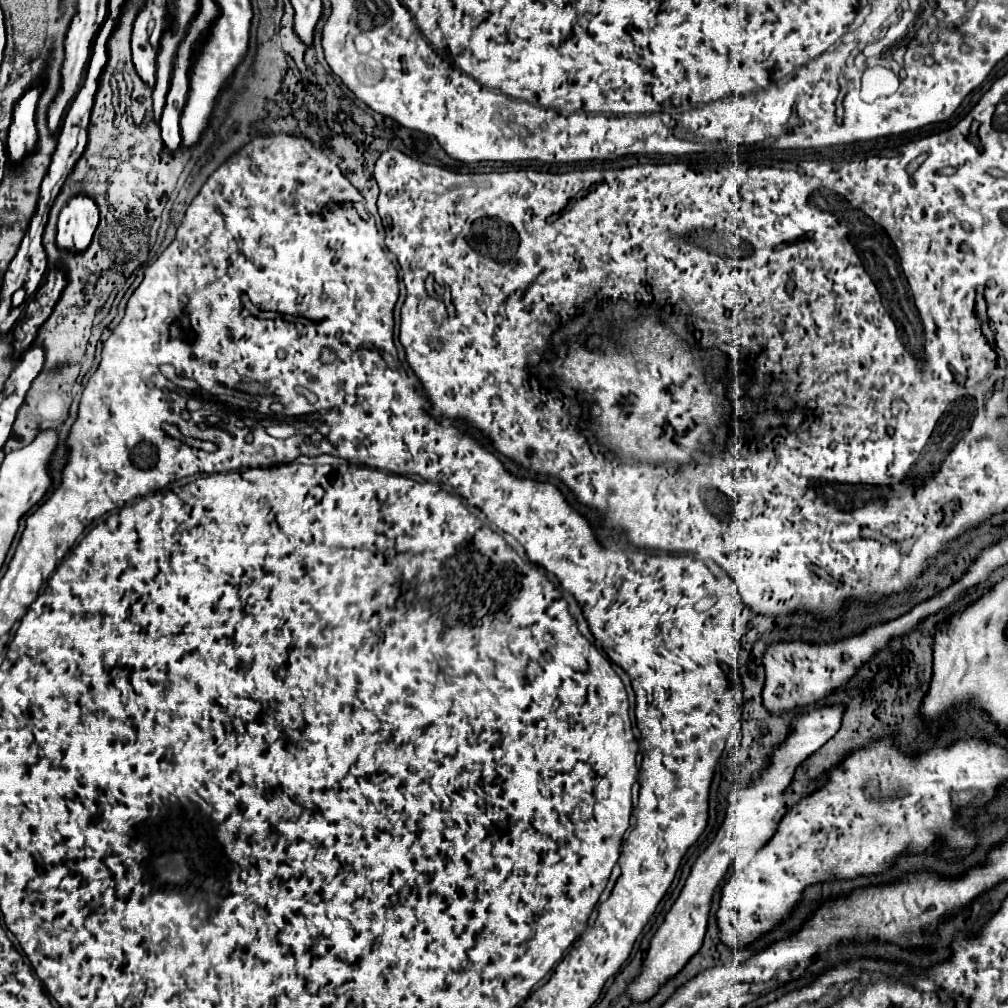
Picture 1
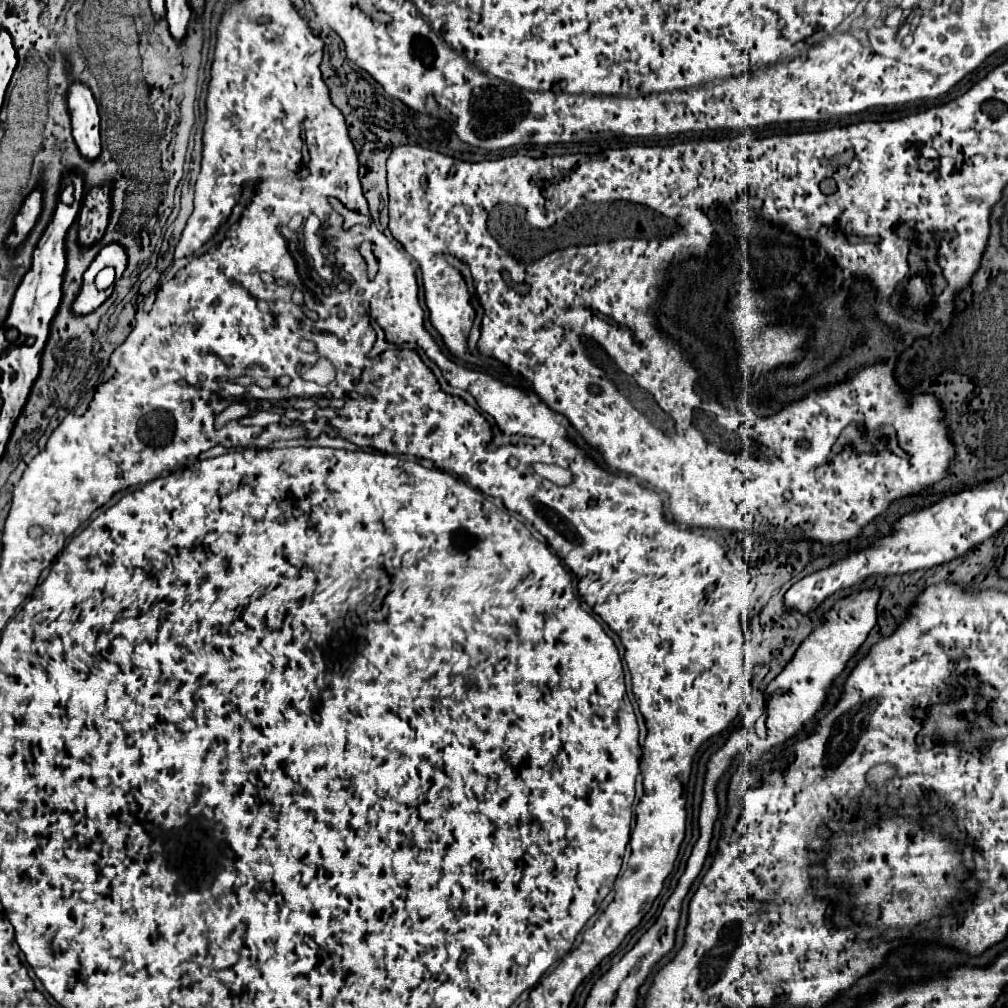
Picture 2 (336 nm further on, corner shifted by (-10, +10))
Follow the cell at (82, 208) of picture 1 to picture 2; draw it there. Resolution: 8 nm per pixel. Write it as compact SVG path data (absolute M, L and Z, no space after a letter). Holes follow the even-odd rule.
M72 84L70 92L68 92L68 112L72 118L72 134L76 140L76 146L82 154L84 160L94 162L100 156L100 116L98 116L98 104L92 96L92 92L84 86L84 84Z

